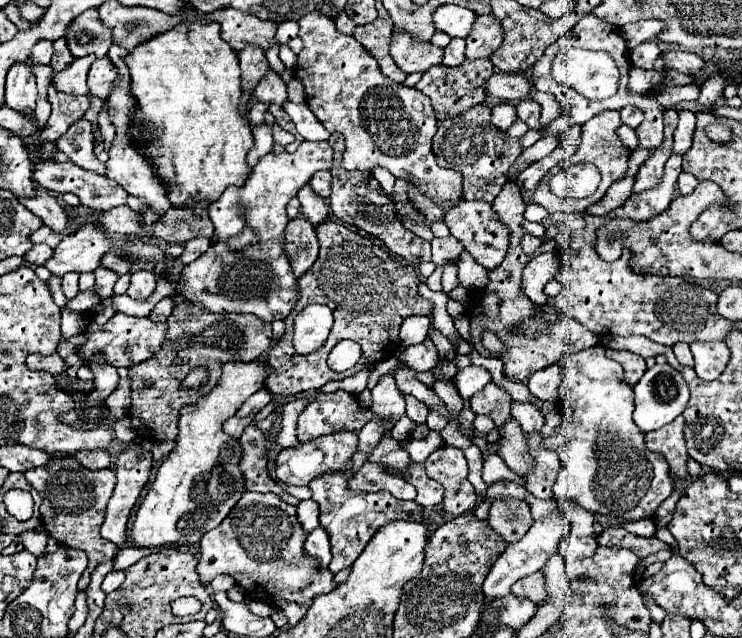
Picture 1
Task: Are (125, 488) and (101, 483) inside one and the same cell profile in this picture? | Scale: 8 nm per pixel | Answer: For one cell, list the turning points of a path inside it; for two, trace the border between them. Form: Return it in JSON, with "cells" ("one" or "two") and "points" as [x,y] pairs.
{"cells":"two","points":[[115,470],[117,478],[115,488],[105,511],[104,523],[100,526],[99,531],[102,538],[113,542],[119,547]]}

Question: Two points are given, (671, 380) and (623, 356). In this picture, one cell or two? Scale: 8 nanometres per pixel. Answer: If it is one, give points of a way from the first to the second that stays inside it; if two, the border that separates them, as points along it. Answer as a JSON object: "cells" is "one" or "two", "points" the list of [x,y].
{"cells":"two","points":[[633,387],[642,379],[642,376],[644,375],[644,372],[646,372],[647,369]]}

